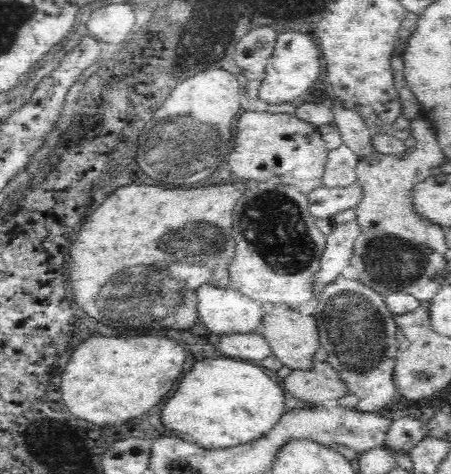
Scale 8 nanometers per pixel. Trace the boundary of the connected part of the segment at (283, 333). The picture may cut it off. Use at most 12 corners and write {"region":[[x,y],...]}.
{"region":[[285,303],[259,332],[292,370],[312,370],[321,348],[315,317]]}

